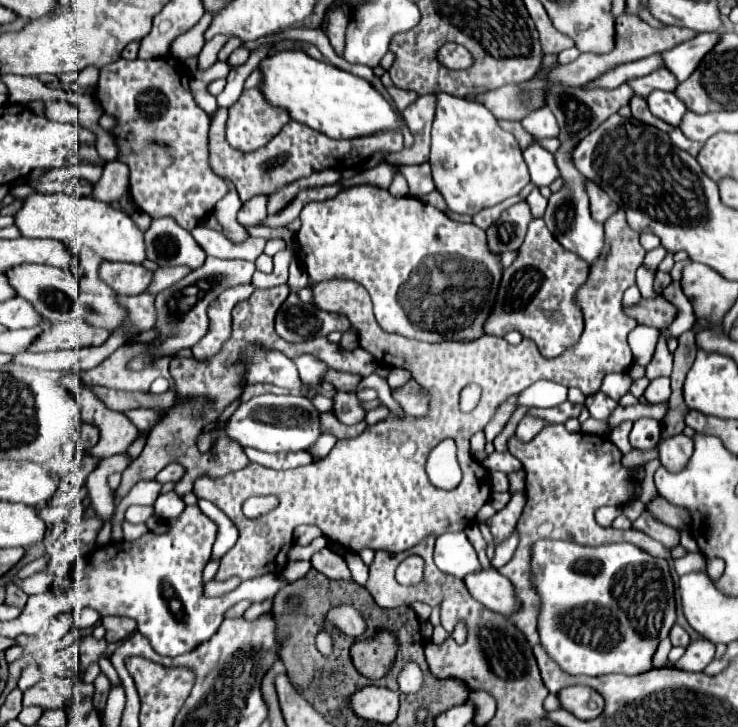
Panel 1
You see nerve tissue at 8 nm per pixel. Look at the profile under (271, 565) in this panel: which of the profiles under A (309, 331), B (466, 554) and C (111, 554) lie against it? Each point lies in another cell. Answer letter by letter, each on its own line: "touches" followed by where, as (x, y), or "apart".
A: touches (333, 311)
B: touches (449, 531)
C: touches (262, 574)

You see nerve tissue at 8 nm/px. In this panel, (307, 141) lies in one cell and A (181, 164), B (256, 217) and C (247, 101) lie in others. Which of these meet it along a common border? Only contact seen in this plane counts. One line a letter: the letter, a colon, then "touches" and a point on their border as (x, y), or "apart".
A: touches (209, 152)
B: touches (255, 196)
C: touches (240, 149)

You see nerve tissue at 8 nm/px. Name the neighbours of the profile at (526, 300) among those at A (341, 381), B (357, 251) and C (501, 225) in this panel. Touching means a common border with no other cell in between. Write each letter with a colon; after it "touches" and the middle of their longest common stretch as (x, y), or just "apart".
A: apart
B: touches (493, 303)
C: touches (525, 233)

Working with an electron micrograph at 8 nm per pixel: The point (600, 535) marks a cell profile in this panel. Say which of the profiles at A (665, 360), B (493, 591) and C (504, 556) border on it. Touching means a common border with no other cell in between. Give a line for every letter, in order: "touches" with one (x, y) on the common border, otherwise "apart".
A: apart
B: touches (513, 589)
C: touches (515, 550)

